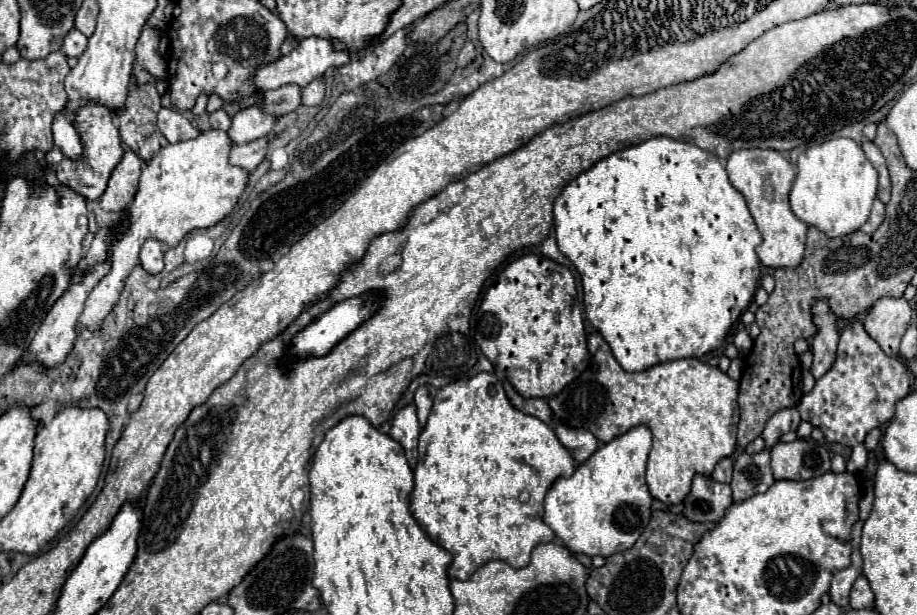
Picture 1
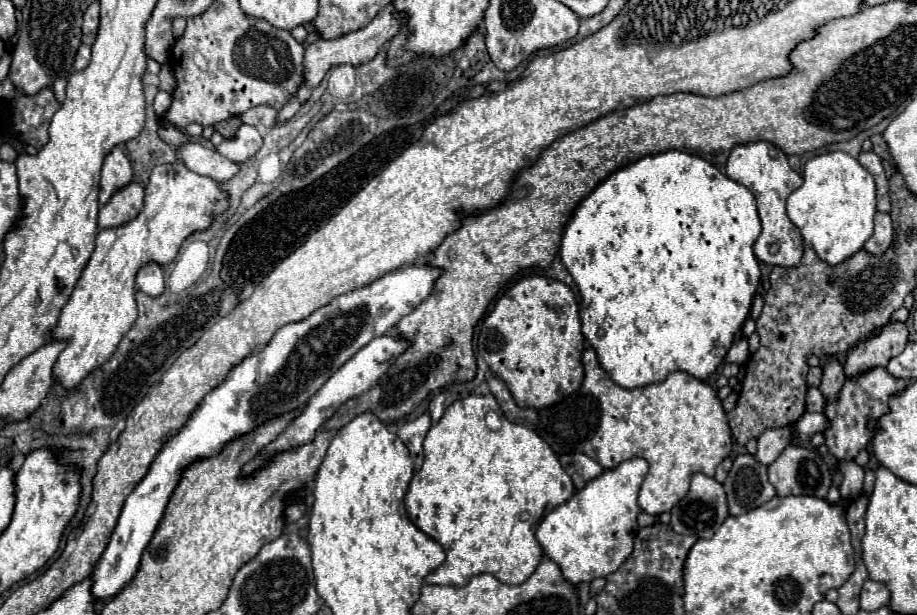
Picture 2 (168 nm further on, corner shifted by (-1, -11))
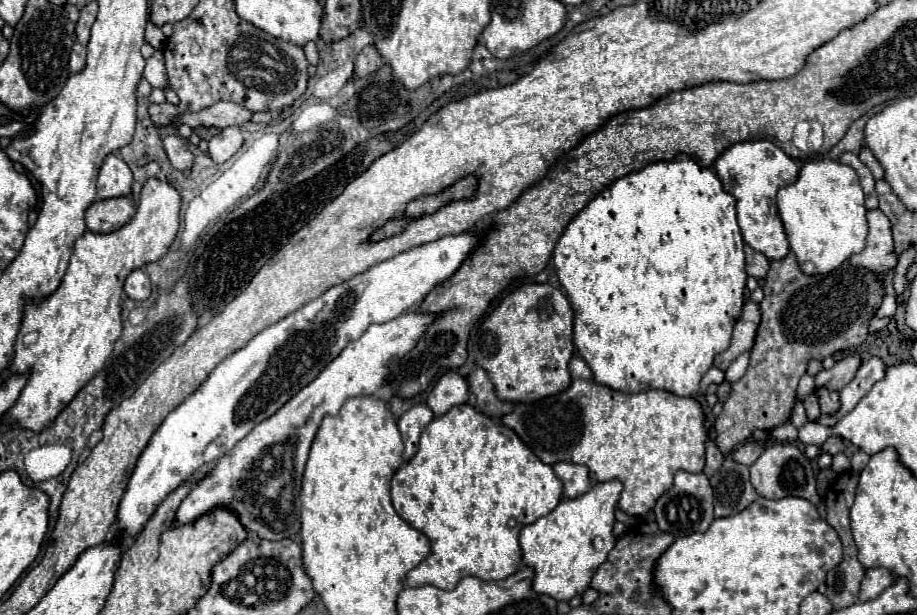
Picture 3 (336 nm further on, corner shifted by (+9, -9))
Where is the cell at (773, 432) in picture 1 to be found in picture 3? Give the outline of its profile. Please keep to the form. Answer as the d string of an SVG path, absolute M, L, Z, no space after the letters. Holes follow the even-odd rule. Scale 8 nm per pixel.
M747 442L747 444L743 444L743 446L739 446L733 454L731 454L731 458L735 460L735 462L739 462L739 464L745 464L745 466L751 466L757 458L759 458L759 454L763 452L763 442Z

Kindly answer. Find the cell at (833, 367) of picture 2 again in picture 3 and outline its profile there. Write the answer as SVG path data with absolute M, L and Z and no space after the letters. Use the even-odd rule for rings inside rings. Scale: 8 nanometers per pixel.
M825 388L817 390L817 396L819 396L819 402L821 402L821 414L835 414L839 410L839 394L837 392L829 392Z

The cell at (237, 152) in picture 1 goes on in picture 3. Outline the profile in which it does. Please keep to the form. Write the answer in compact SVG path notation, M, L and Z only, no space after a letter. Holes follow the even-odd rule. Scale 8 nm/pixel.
M167 136L163 140L165 152L177 170L189 170L193 166L193 152L189 150L189 144L181 136Z

